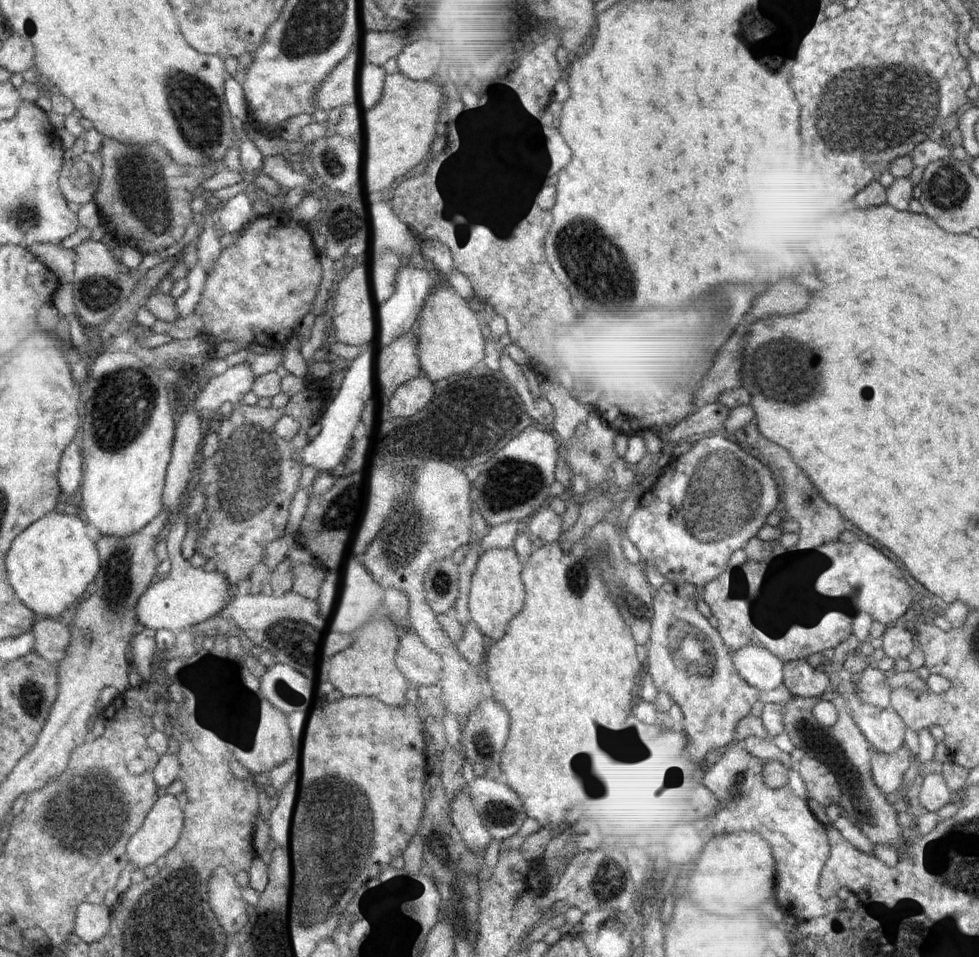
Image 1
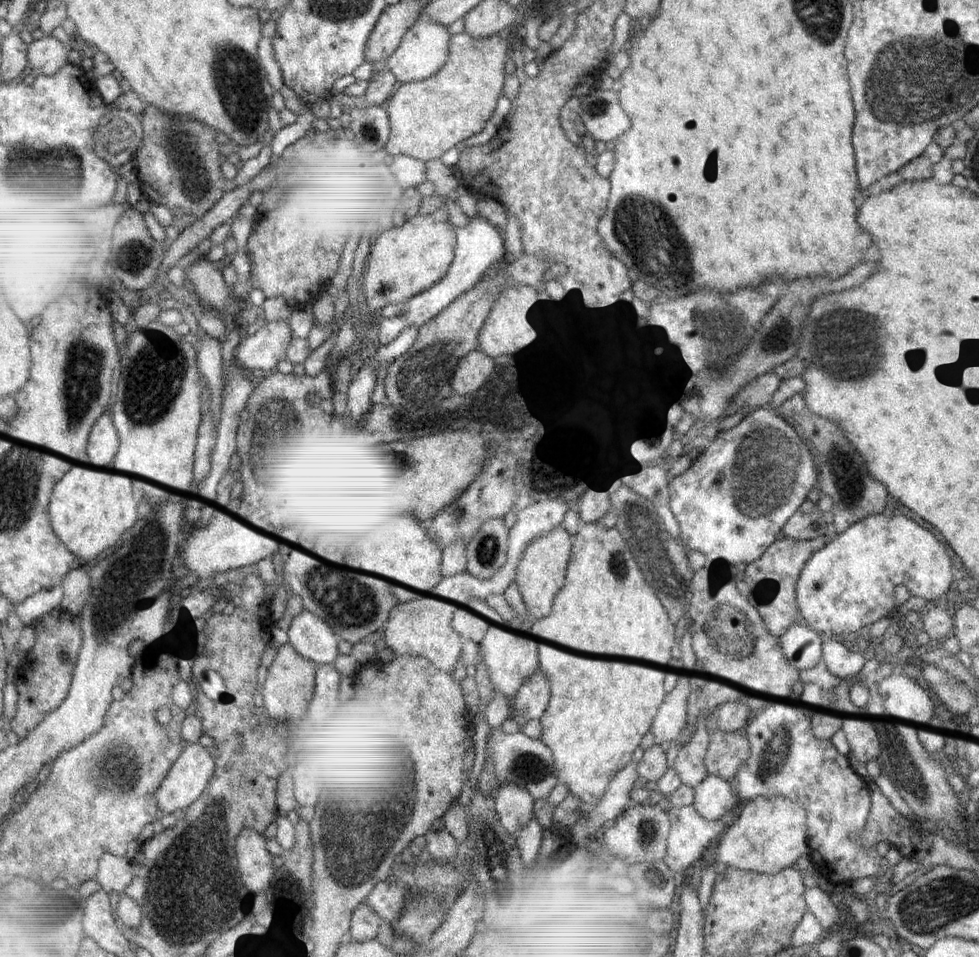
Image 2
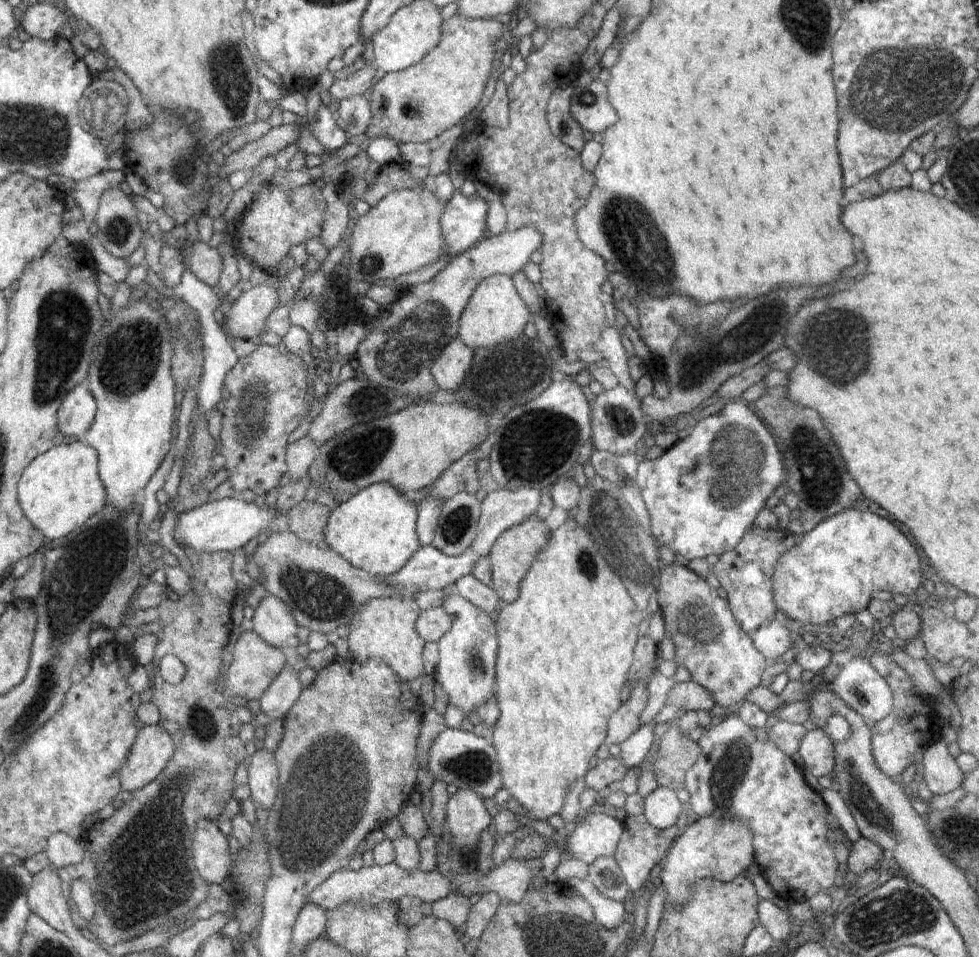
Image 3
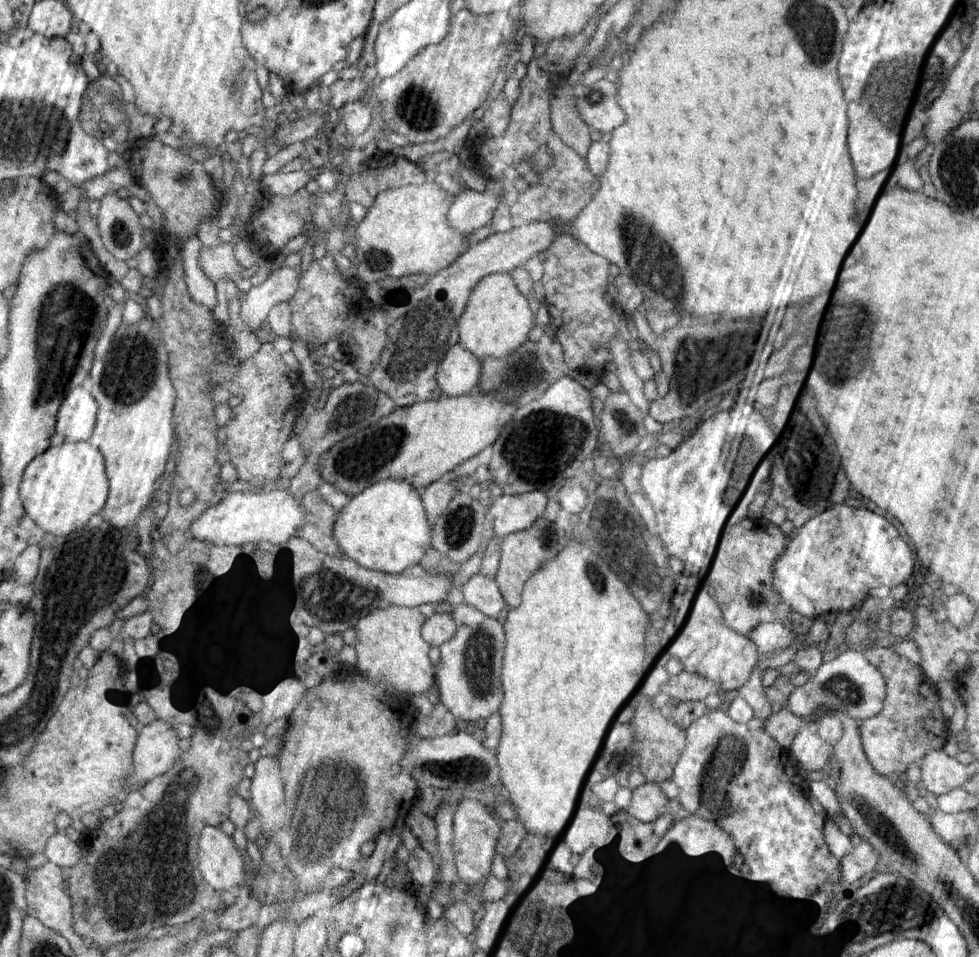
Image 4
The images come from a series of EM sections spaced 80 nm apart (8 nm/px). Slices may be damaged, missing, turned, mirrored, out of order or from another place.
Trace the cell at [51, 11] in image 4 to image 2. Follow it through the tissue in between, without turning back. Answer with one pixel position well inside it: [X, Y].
[46, 56]

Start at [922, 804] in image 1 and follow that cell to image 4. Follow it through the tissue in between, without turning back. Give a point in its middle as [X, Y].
[940, 775]

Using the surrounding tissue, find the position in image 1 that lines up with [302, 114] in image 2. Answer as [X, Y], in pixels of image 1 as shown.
[267, 153]

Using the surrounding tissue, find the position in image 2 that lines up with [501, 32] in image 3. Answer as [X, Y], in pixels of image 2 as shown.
[513, 41]

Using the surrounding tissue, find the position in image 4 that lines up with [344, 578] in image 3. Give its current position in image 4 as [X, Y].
[348, 580]

